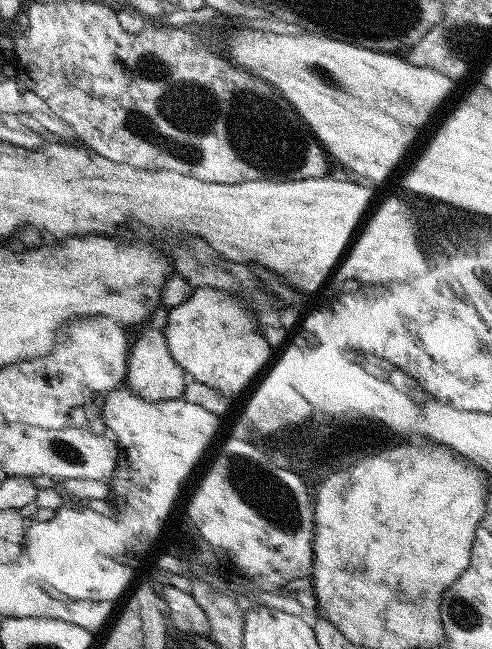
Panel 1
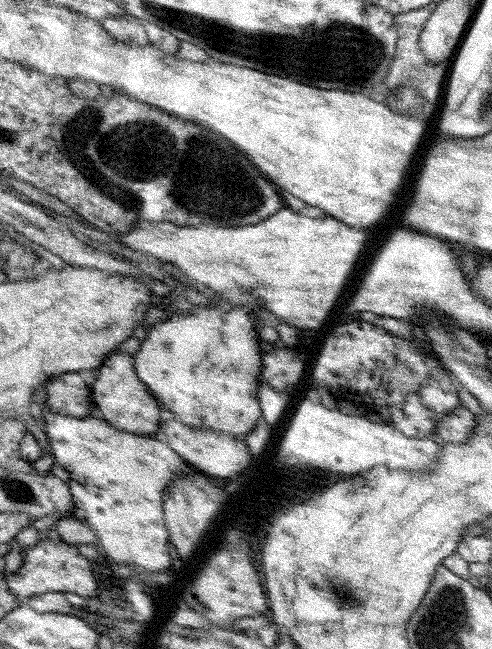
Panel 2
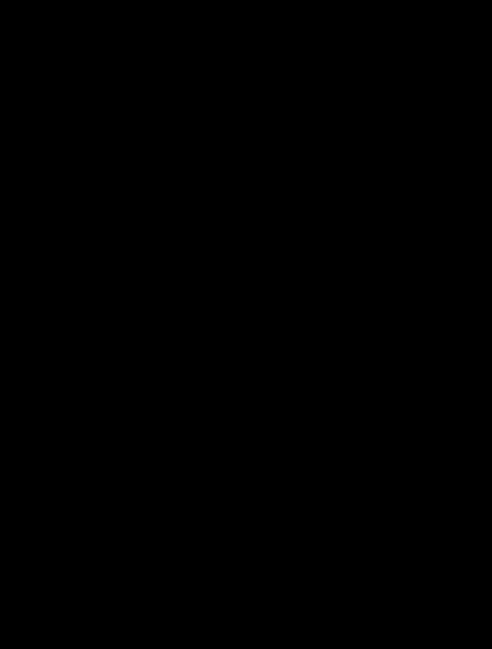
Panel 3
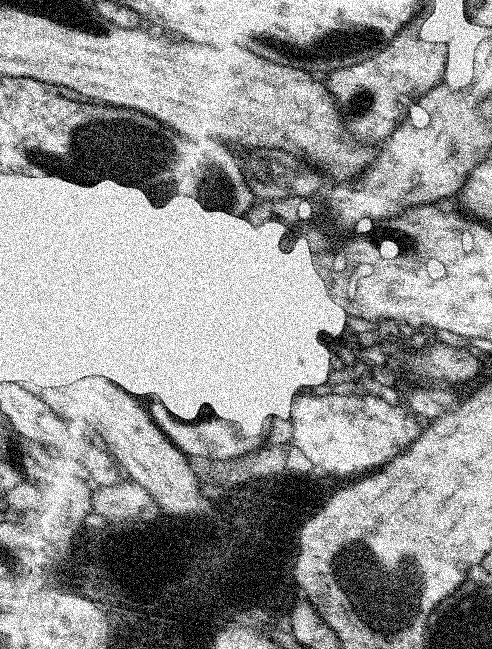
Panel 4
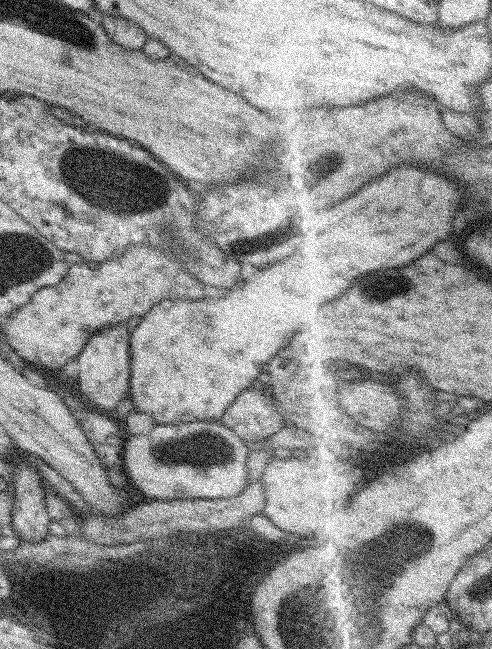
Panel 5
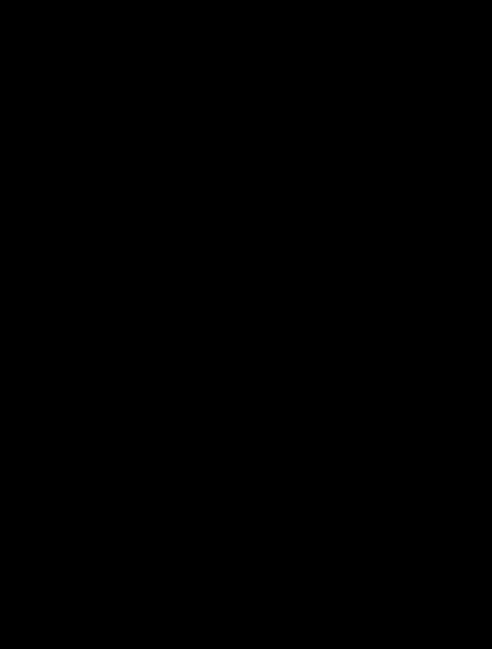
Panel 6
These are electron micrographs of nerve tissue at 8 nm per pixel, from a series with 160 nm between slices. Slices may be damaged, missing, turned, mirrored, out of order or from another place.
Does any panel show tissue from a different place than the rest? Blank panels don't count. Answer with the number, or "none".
none

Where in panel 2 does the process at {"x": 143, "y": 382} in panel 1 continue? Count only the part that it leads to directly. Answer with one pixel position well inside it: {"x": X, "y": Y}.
{"x": 124, "y": 401}

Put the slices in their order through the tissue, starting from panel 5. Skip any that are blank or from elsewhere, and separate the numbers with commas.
5, 4, 2, 1

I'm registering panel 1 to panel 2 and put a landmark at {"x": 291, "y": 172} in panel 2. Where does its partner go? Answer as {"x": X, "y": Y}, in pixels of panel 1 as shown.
{"x": 331, "y": 132}

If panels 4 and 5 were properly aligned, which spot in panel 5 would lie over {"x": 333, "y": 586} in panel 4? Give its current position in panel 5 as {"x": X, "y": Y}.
{"x": 279, "y": 647}

